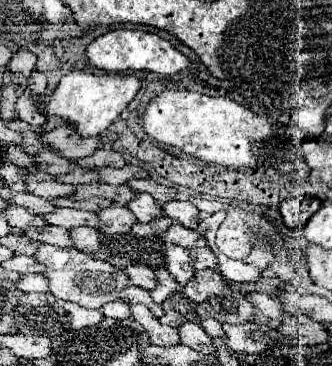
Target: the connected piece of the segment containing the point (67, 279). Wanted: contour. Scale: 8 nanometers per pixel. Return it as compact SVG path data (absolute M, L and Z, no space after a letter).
M40 245L34 259L46 267L44 277L50 277L52 291L56 285L54 281L58 281L58 299L78 303L80 307L100 309L104 303L116 301L120 291L130 285L128 277L124 275L122 269L118 269L106 261L98 261L98 259L90 257L88 253L76 251L74 247L62 249L62 247L52 247L52 245Z

